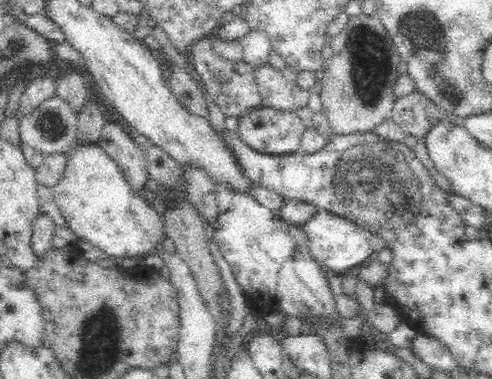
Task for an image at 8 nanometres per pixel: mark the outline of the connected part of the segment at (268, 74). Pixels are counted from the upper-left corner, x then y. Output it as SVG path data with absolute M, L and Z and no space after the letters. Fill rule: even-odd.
M269 64L256 68L255 80L259 85L262 106L280 113L297 109L294 97L295 84L287 83L284 75Z

